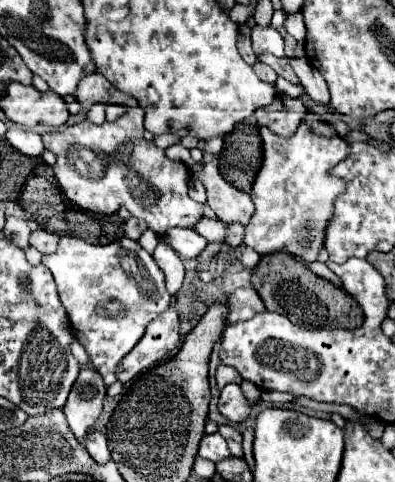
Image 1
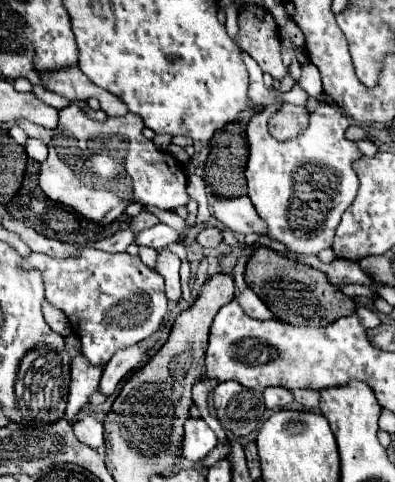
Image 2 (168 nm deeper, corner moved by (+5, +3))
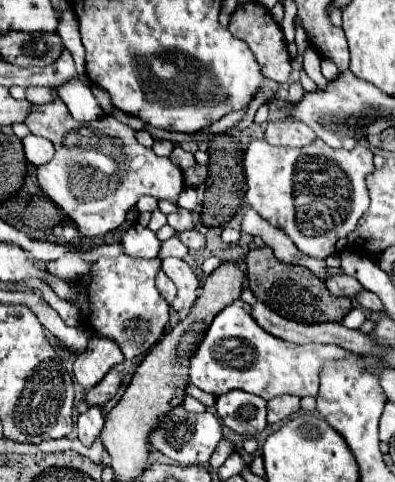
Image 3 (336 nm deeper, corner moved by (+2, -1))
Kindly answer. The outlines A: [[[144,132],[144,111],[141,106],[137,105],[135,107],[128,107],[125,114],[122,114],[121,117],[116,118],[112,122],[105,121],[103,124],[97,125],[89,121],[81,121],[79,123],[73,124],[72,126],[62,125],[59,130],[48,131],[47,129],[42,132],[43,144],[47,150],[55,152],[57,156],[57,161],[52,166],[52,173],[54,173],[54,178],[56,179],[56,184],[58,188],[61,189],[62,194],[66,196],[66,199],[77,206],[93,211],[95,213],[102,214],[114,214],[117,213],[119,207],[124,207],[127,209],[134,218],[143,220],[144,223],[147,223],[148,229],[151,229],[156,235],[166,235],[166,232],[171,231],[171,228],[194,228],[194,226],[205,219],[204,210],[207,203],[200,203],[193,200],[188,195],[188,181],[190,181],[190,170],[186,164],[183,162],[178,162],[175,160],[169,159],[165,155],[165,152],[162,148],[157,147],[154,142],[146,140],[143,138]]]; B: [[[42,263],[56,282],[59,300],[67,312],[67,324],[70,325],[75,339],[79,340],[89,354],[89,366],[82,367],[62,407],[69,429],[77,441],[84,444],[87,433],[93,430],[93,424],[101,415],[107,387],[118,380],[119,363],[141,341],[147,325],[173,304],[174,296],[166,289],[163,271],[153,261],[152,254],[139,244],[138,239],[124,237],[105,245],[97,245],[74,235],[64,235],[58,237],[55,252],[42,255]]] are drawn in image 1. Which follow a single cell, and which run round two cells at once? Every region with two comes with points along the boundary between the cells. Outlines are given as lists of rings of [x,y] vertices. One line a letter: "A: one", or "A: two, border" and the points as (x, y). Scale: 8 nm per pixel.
A: one
B: two, border (89, 366), (100, 375), (106, 387)

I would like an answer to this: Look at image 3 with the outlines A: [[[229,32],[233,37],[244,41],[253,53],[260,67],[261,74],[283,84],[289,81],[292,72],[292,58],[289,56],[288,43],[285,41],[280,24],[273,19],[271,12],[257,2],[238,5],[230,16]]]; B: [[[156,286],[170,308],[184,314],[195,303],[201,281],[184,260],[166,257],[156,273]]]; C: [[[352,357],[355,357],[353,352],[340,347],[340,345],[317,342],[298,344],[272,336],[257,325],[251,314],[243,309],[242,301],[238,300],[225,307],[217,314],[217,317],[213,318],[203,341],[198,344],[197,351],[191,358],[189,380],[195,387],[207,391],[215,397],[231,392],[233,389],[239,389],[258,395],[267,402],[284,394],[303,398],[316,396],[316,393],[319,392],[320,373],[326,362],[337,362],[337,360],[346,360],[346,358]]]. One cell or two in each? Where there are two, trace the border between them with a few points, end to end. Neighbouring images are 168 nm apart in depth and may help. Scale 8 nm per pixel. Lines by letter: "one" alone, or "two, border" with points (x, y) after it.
A: one
B: two, border (160, 269), (175, 287), (175, 295), (170, 303)
C: one

